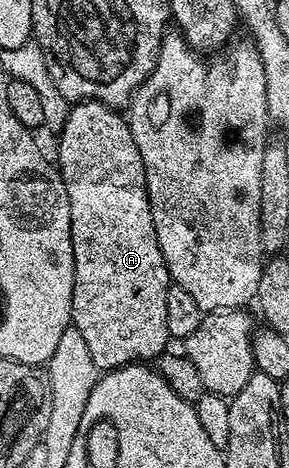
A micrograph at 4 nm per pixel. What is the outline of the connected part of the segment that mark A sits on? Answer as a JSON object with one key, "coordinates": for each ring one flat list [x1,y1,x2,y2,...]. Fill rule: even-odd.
{"coordinates":[[80,101,71,105,69,115,65,119,62,131,57,134,59,141,59,161,57,168,63,177,65,191,69,195,69,211,71,212,71,242,73,243,73,303,71,304,71,325,81,331,85,344,89,346,89,355,93,355,96,369,120,369,123,365,151,363,160,353,168,348,169,338,165,327,165,295,167,288,173,284,167,274,167,264,161,255,161,247,157,243,157,231,153,227,153,211,149,207,149,195,145,183,145,163,141,163,141,151,137,151,137,143,133,143,131,127,126,116,110,105,102,105,100,101]]}

